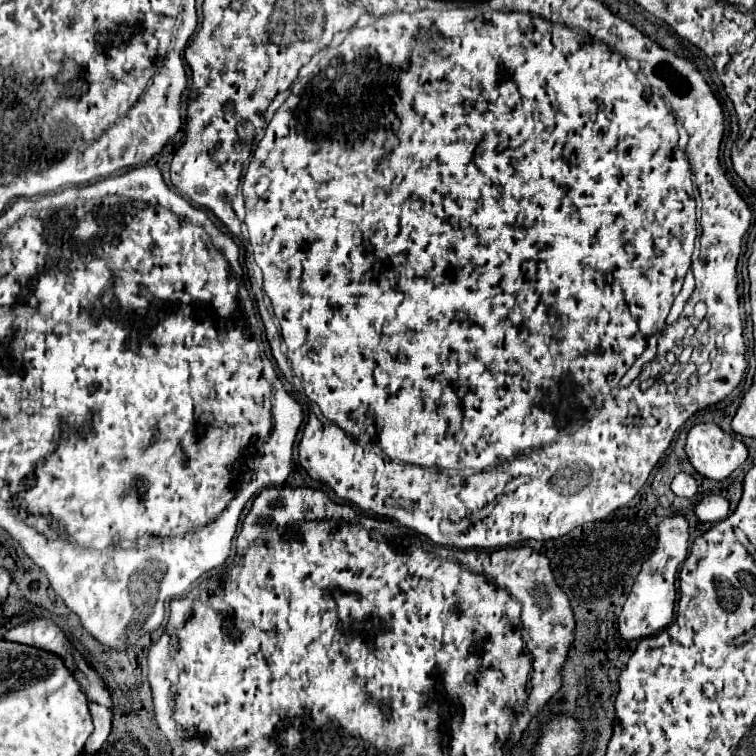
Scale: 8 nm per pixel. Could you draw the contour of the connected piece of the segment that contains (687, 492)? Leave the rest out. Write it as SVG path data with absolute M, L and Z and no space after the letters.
M680 472L672 480L672 492L676 496L682 496L682 498L694 498L698 494L698 484L696 484L696 480L694 480L692 474Z

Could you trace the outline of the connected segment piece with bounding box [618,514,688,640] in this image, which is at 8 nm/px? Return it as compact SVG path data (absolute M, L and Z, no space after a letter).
M682 514L664 516L658 522L658 536L656 536L656 550L644 562L640 574L636 576L636 582L628 594L628 600L620 614L620 634L626 640L640 640L654 636L656 632L664 630L674 616L674 600L676 600L676 572L678 566L686 560L686 548L688 548L688 520Z

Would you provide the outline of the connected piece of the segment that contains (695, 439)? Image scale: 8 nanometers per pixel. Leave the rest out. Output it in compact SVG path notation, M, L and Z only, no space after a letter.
M712 422L690 428L686 438L686 454L696 472L712 480L724 480L748 458L744 442L732 438Z

